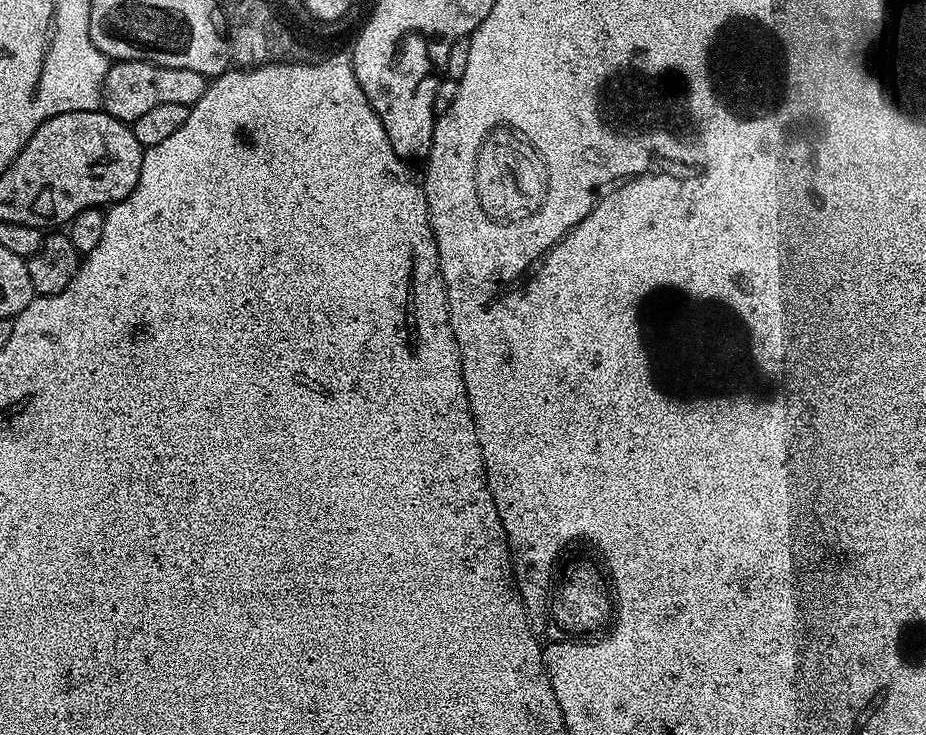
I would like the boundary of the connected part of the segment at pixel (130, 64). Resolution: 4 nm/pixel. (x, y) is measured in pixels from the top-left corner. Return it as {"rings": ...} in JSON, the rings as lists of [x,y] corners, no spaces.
{"rings":[[[117,60],[108,65],[102,93],[102,108],[114,118],[131,122],[142,118],[142,114],[147,114],[149,110],[155,110],[158,106],[191,108],[198,102],[198,98],[202,98],[208,86],[209,81],[202,74],[198,74],[198,70],[182,70],[137,60]]]}

